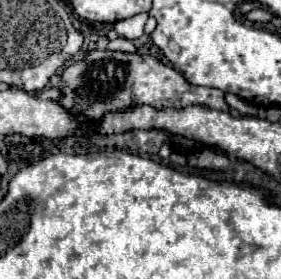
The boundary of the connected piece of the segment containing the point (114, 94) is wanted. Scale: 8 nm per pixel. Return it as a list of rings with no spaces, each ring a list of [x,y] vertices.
[[[94,50],[82,62],[68,66],[62,72],[62,78],[66,86],[62,88],[64,94],[60,102],[66,104],[66,108],[70,108],[70,112],[74,114],[84,112],[90,120],[98,120],[108,110],[128,108],[136,104],[150,104],[156,108],[164,106],[184,108],[190,104],[202,104],[222,112],[230,110],[228,104],[224,102],[224,92],[218,92],[216,88],[202,88],[190,84],[180,72],[176,72],[170,66],[164,66],[154,56]]]

